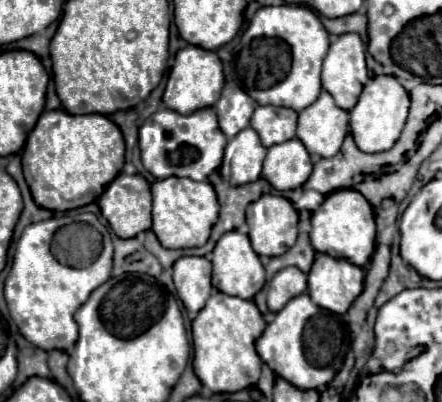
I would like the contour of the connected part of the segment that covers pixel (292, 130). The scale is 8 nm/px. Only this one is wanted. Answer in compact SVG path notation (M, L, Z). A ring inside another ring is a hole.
M258 106L252 114L250 126L258 132L262 144L268 148L296 136L296 116L298 114L290 108Z

